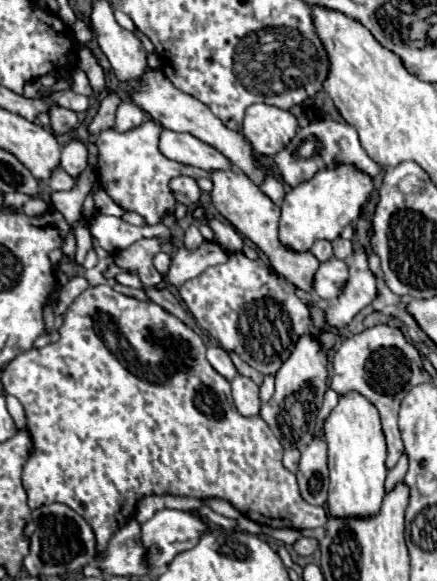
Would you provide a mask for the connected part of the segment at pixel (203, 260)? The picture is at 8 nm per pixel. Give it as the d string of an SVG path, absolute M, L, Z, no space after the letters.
M202 242L194 250L178 248L176 256L172 258L172 266L168 272L168 280L180 288L186 280L196 278L208 266L216 266L228 260L228 252L222 250L216 242Z

